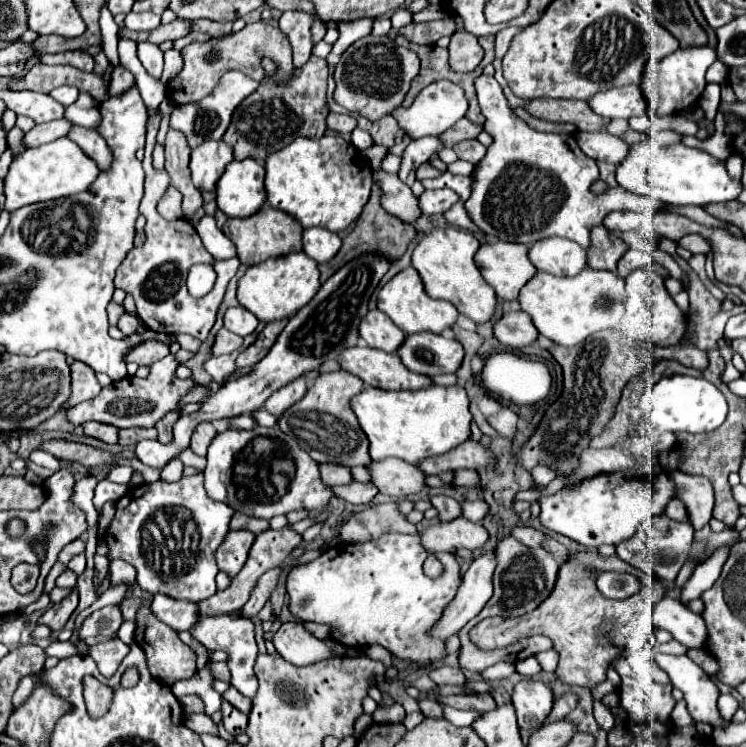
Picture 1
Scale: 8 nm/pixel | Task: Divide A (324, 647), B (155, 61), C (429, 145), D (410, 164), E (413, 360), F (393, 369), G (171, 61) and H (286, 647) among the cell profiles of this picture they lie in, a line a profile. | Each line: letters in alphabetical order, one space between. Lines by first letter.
A H
B
C D
E
F
G

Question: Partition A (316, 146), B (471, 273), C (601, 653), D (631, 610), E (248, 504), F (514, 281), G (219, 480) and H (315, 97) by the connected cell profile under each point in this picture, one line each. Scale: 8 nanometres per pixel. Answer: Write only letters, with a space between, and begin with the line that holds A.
A
B
C D
E G
F
H

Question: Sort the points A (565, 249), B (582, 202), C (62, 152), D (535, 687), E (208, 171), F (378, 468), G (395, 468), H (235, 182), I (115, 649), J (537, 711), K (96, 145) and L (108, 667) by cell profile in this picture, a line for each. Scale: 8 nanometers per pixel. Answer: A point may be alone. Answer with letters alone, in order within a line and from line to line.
A
B
C
D J
E
F G
H
I L
K

